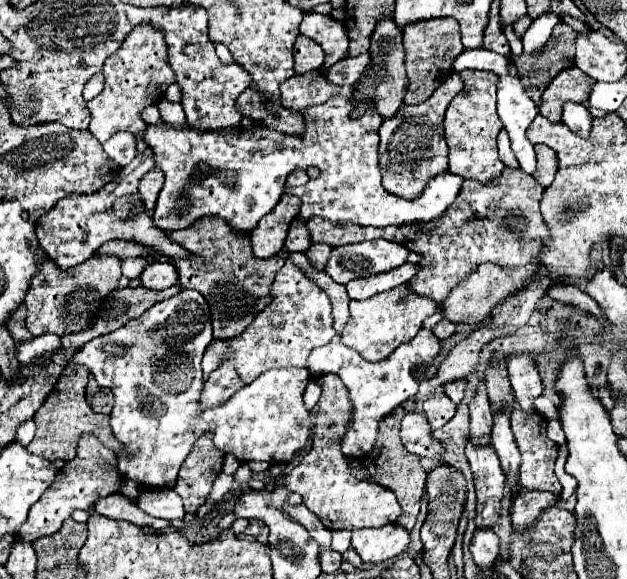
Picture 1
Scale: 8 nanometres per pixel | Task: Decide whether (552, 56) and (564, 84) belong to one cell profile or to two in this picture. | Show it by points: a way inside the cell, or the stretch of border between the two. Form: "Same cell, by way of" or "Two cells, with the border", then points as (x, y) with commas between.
Two cells, with the border (538, 108), (540, 107), (544, 90), (556, 79), (556, 76), (559, 76), (560, 72), (575, 65)

